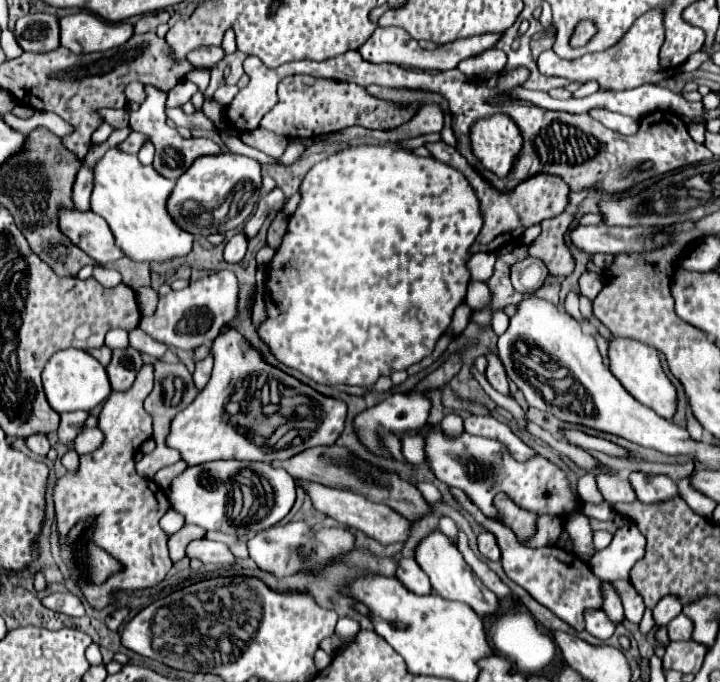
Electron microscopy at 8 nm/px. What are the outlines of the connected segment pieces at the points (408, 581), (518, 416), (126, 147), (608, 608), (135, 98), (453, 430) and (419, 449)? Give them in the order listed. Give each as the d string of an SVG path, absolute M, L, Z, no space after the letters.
M402 558L398 560L396 566L396 578L414 594L430 594L432 586L428 582L428 576L422 572L420 566L412 558Z
M475 366L471 368L471 372L476 380L479 382L480 386L484 389L484 391L490 396L490 398L499 406L507 409L512 415L517 425L521 429L526 428L526 413L519 406L519 404L513 398L509 398L507 396L502 395L498 391L496 391L487 381L485 374L480 373Z
M130 132L130 136L128 136L118 148L122 148L124 152L132 152L132 154L136 154L136 152L144 146L144 142L148 142L148 136L146 136L146 134Z
M604 582L604 584L602 584L602 594L604 594L604 612L606 612L606 616L608 616L614 624L624 622L622 602L620 602L616 590L614 590L608 582Z
M130 82L126 86L126 98L130 102L136 102L136 104L142 104L146 100L146 92L144 92L144 84L140 82Z
M448 414L448 416L442 420L440 428L442 428L446 434L450 434L450 436L458 436L460 432L464 432L462 418L460 418L458 414Z
M408 434L402 438L402 456L412 464L426 464L424 438L420 434Z

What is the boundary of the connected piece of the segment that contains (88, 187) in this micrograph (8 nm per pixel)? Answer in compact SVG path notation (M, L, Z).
M84 168L78 172L74 182L74 206L80 210L90 210L90 194L92 194L92 168Z

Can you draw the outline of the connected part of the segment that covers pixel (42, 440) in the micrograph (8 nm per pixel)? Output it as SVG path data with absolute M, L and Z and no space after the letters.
M34 434L32 438L26 438L26 444L32 452L36 452L40 456L46 456L50 450L50 442L48 442L46 434Z

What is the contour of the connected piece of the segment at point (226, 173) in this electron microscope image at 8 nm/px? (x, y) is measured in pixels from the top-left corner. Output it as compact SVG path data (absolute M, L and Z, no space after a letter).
M232 152L196 158L196 162L176 180L168 198L168 214L172 214L172 220L192 236L224 234L234 230L250 218L260 198L260 170L262 166L258 160Z

